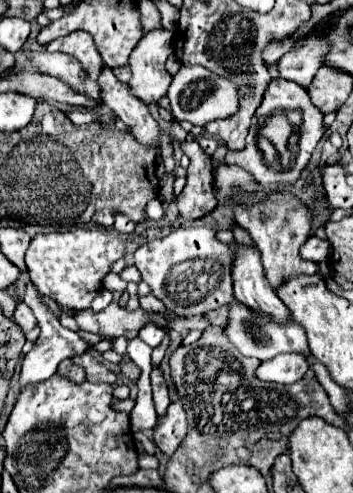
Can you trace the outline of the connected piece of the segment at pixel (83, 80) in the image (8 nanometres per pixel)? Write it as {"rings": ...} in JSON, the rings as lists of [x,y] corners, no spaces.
{"rings":[[[41,50],[41,52],[29,52],[29,58],[35,64],[35,70],[61,78],[65,84],[69,84],[69,88],[101,104],[99,82],[91,80],[87,70],[81,66],[81,62],[77,62],[75,58],[69,58],[69,54],[63,54],[63,52],[51,54],[47,50]]]}

